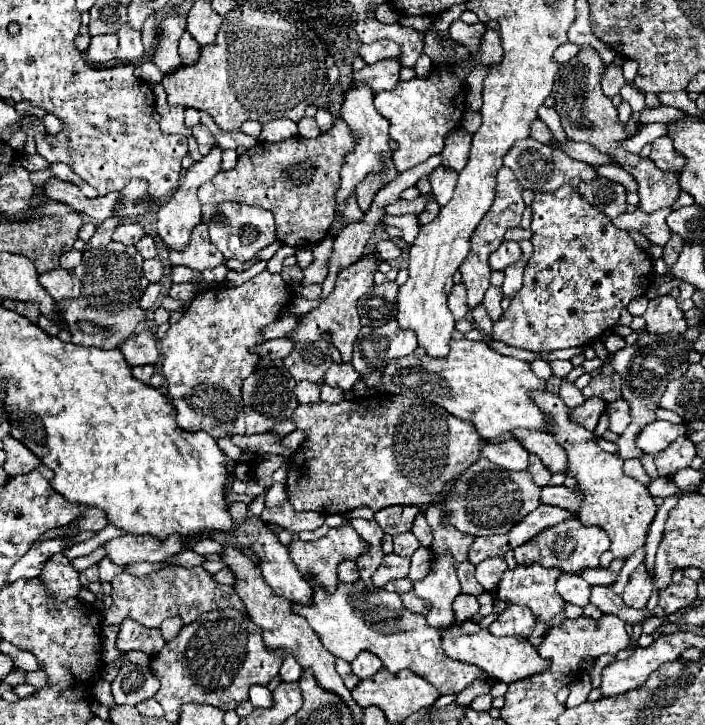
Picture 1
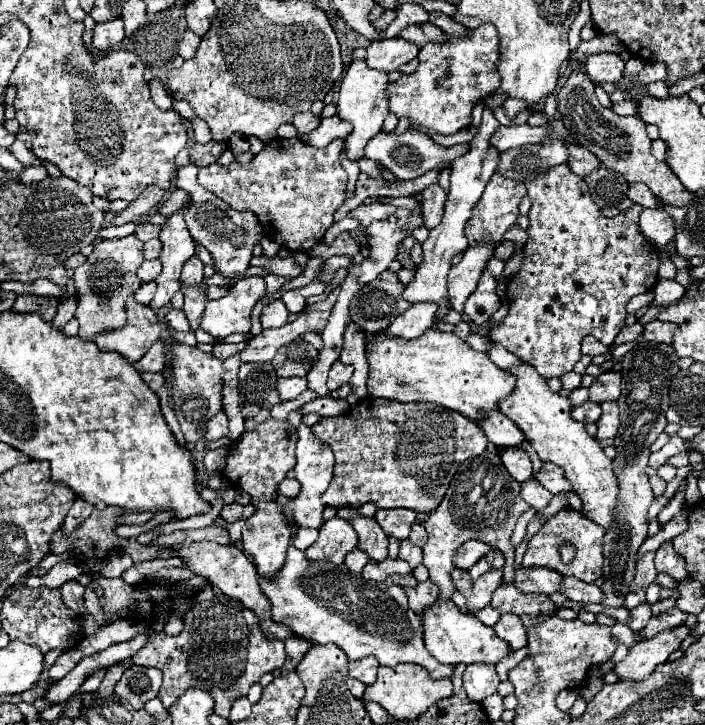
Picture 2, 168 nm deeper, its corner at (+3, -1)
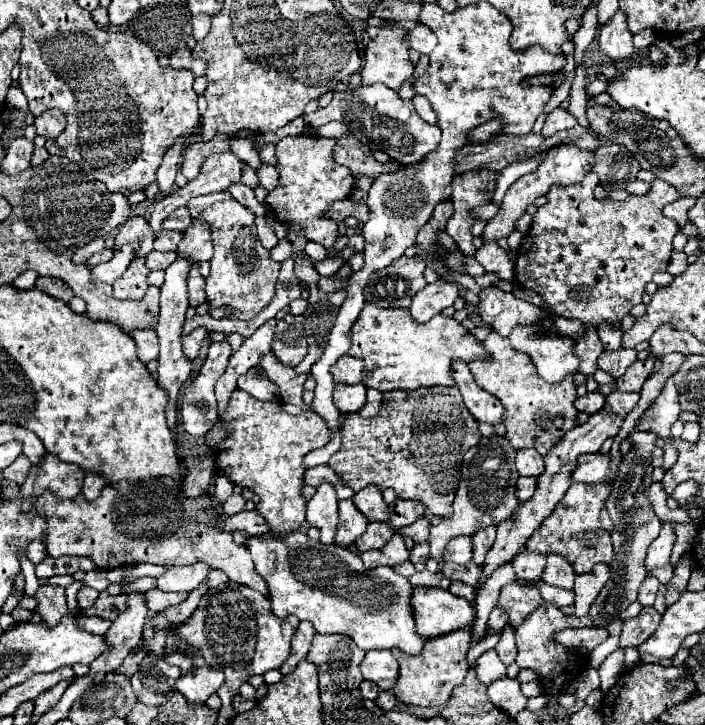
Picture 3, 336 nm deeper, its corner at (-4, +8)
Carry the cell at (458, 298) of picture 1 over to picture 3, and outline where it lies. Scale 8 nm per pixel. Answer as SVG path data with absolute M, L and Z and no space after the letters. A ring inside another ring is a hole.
M555 146L549 150L547 158L539 164L539 168L531 174L525 174L521 176L505 194L501 206L499 206L499 212L487 222L481 238L483 242L497 242L499 238L507 238L513 230L515 230L515 224L517 220L525 214L527 206L533 204L539 196L543 196L553 184L575 184L579 180L583 180L583 176L591 170L595 158L593 158L593 152L587 152L587 150L579 150L575 146Z

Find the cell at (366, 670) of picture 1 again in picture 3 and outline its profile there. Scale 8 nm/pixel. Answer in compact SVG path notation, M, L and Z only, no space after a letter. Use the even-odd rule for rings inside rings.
M371 650L361 662L361 674L365 680L375 682L381 690L391 690L397 678L397 660L389 650Z

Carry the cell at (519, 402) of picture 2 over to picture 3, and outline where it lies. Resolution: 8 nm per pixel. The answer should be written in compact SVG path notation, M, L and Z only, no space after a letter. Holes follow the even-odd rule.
M491 334L489 340L483 342L485 350L491 354L489 360L475 360L469 368L477 380L477 384L487 390L489 394L497 396L501 404L505 406L505 428L507 438L513 444L513 448L535 448L541 456L547 456L547 452L571 430L577 426L579 410L573 408L573 402L577 398L573 378L567 376L563 382L549 384L539 374L535 364L529 356L513 350L509 340L499 338L497 334Z

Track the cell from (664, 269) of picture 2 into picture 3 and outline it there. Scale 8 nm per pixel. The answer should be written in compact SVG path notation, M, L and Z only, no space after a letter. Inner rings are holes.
M673 252L671 260L669 260L669 266L667 266L667 272L673 274L673 276L679 276L687 270L687 266L689 266L689 262L687 262L685 252Z

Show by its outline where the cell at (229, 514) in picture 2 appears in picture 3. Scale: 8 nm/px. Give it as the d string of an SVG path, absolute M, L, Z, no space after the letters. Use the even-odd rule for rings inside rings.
M233 494L233 496L231 496L231 498L221 506L221 510L223 510L223 514L227 514L227 516L237 514L237 512L245 510L245 498L243 498L243 496Z

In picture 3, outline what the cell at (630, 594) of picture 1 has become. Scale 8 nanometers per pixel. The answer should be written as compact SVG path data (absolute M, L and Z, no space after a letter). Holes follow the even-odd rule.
M663 524L661 534L651 542L651 548L647 550L647 558L645 558L647 574L649 574L653 568L659 568L659 566L669 564L673 544L675 544L675 534L673 534L673 530L671 530L669 524Z

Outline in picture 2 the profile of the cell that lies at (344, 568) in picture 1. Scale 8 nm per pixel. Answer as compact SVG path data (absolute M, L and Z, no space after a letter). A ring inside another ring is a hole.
M356 547L356 549L346 557L346 561L344 561L344 563L348 565L348 569L352 569L352 571L360 573L368 561L370 561L370 559L368 559L368 555Z

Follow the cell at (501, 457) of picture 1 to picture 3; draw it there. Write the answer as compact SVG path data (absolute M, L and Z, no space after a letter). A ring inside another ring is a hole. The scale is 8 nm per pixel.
M523 448L517 450L517 470L521 476L539 476L545 468L543 456L535 452L535 448Z

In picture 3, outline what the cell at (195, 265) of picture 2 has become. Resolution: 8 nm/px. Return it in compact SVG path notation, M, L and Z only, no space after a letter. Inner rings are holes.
M193 264L191 272L189 272L189 304L191 306L199 306L201 302L205 302L205 278L199 274L199 266L201 264Z

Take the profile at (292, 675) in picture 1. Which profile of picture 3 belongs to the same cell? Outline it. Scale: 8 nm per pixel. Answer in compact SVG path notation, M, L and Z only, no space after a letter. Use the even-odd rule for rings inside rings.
M301 622L299 628L295 630L295 634L293 634L293 640L291 640L291 654L285 660L285 664L279 668L283 674L293 672L297 662L301 662L307 656L307 652L311 650L313 636L315 636L315 628L311 624L307 624L307 622Z

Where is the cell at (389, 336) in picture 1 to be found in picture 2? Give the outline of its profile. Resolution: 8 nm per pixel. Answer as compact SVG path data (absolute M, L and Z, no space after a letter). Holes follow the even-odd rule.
M414 303L400 317L396 317L396 321L392 321L392 325L384 333L400 335L404 339L416 339L434 325L436 311L436 303Z

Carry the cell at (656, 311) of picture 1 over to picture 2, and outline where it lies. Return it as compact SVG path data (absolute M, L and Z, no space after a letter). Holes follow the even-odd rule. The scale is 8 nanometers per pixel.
M652 321L644 327L644 339L670 345L674 329L676 329L676 325L668 325L668 323L662 323L662 321Z

